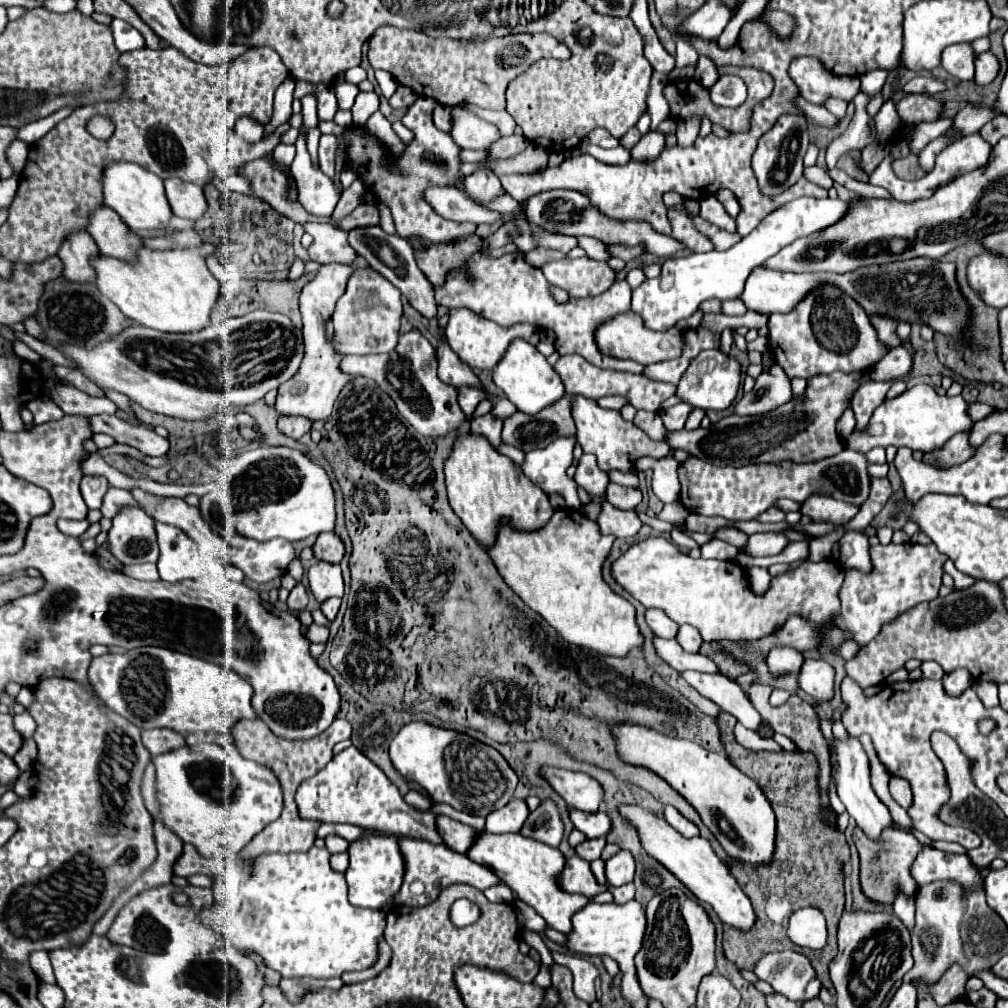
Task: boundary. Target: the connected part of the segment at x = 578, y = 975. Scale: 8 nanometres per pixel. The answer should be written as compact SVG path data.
M554 951L552 957L556 963L568 967L574 975L574 993L582 999L582 1001L596 1001L594 995L594 979L598 977L598 969L588 961L582 959L580 955L572 955L572 953L558 953Z

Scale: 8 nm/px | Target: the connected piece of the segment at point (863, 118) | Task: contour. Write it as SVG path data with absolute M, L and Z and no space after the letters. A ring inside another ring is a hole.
M858 93L852 103L856 105L854 117L846 129L846 133L838 139L834 139L826 151L826 163L828 169L834 169L836 159L846 153L846 151L862 151L866 145L870 145L876 137L876 129L874 129L874 121L868 117L866 113L866 105L868 105L870 95L868 93Z

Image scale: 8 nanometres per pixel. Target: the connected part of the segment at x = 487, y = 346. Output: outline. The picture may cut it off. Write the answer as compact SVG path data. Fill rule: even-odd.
M452 309L450 311L450 321L446 325L448 345L472 369L494 369L494 365L498 365L502 353L506 353L506 347L510 347L510 341L514 341L514 337L522 337L530 345L536 345L540 341L540 333L534 325L500 327L484 317L478 317L470 309Z

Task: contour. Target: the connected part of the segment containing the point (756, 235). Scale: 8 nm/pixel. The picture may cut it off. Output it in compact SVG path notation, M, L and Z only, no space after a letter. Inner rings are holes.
M798 197L788 205L772 211L762 223L746 237L742 237L734 247L726 251L708 253L686 253L686 257L672 257L662 263L662 273L656 279L644 279L644 283L632 289L632 311L638 313L646 327L654 331L664 331L676 325L678 319L692 317L704 299L740 299L744 281L748 273L762 265L768 257L776 255L780 249L790 245L800 237L808 237L836 223L848 209L848 201L842 199L816 199Z

